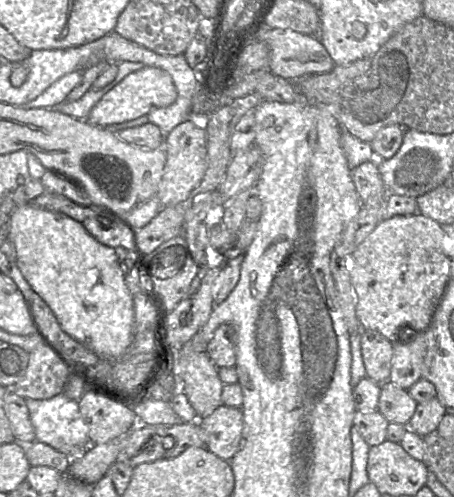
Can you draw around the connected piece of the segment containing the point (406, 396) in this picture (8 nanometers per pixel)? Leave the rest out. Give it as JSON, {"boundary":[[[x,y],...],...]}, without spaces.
{"boundary":[[[392,382],[381,384],[378,411],[389,423],[408,426],[417,404],[407,390]]]}

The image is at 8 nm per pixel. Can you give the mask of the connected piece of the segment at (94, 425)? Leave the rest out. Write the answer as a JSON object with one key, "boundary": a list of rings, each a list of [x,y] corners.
{"boundary":[[[85,388],[78,405],[81,417],[88,428],[92,444],[105,444],[122,434],[128,433],[135,427],[137,417],[132,409],[110,400],[104,393],[94,388]]]}

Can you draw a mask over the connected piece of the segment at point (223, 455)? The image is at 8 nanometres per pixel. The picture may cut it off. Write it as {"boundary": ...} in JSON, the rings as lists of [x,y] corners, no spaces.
{"boundary":[[[222,404],[209,416],[198,420],[204,431],[206,447],[219,458],[230,461],[243,443],[242,409]]]}

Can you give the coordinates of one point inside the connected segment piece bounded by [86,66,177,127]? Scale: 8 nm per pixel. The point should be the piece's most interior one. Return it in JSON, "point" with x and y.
{"point":[138,93]}

